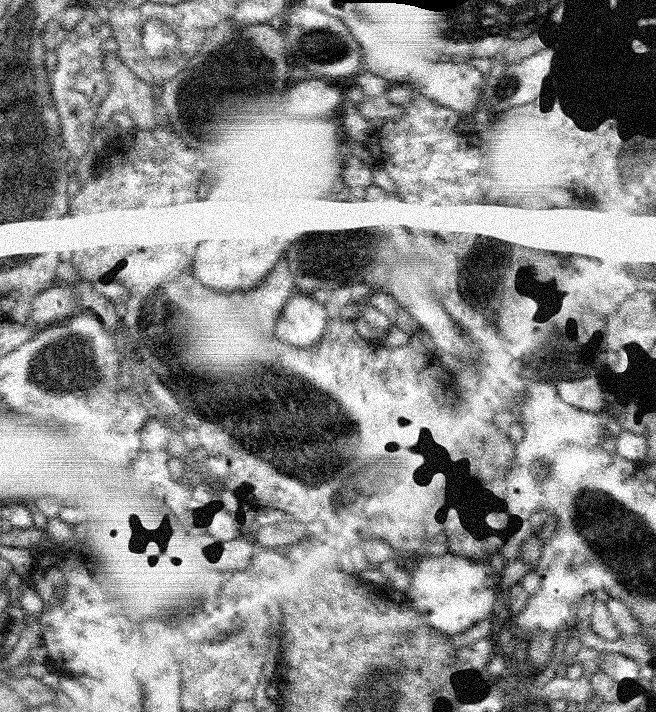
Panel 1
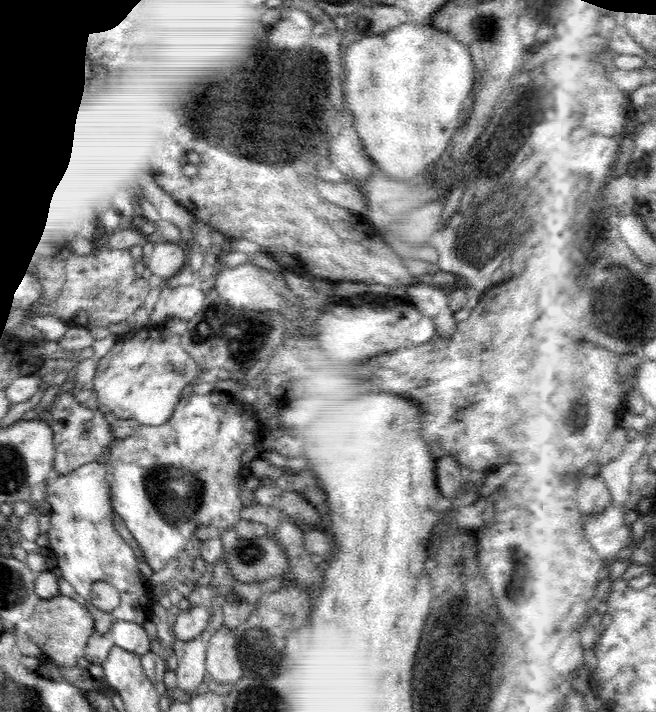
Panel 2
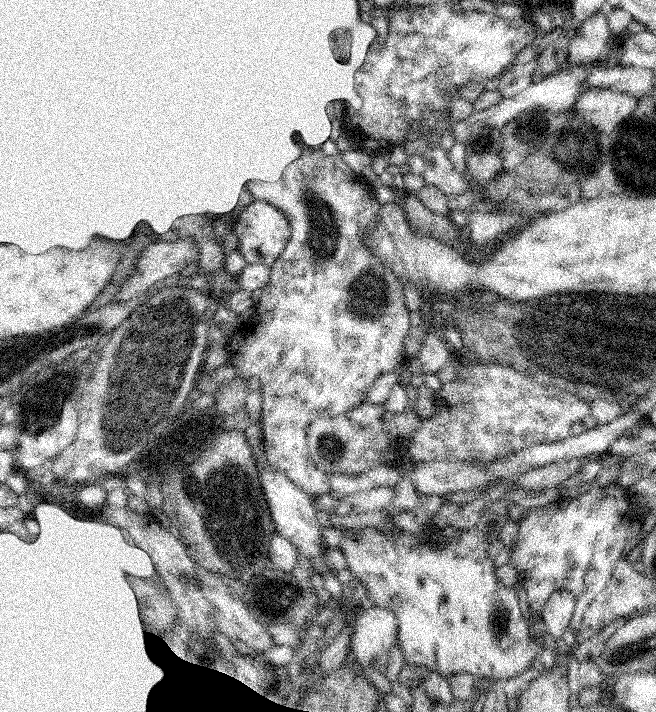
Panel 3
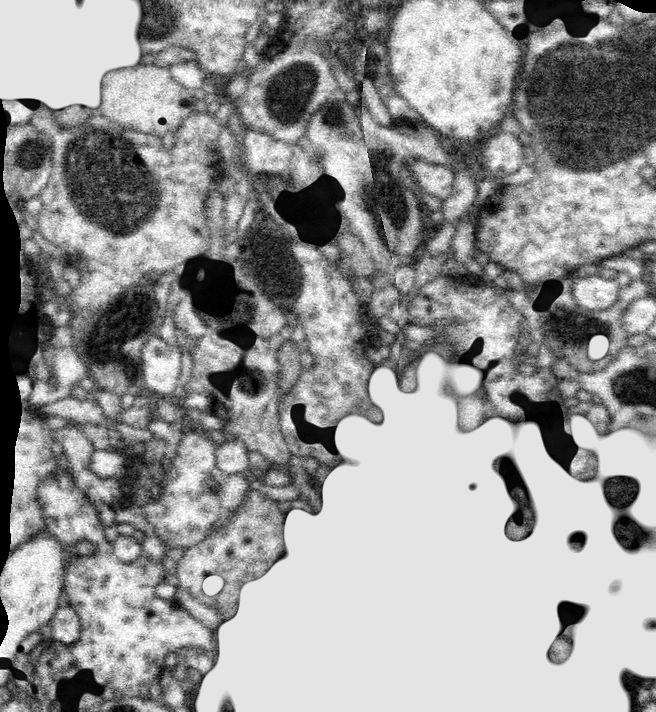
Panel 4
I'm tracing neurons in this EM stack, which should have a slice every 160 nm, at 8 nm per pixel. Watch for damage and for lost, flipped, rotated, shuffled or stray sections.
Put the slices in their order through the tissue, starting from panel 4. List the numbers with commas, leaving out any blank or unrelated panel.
4, 2, 3, 1

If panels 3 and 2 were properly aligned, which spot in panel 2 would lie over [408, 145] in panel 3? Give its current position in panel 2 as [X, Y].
[239, 470]

